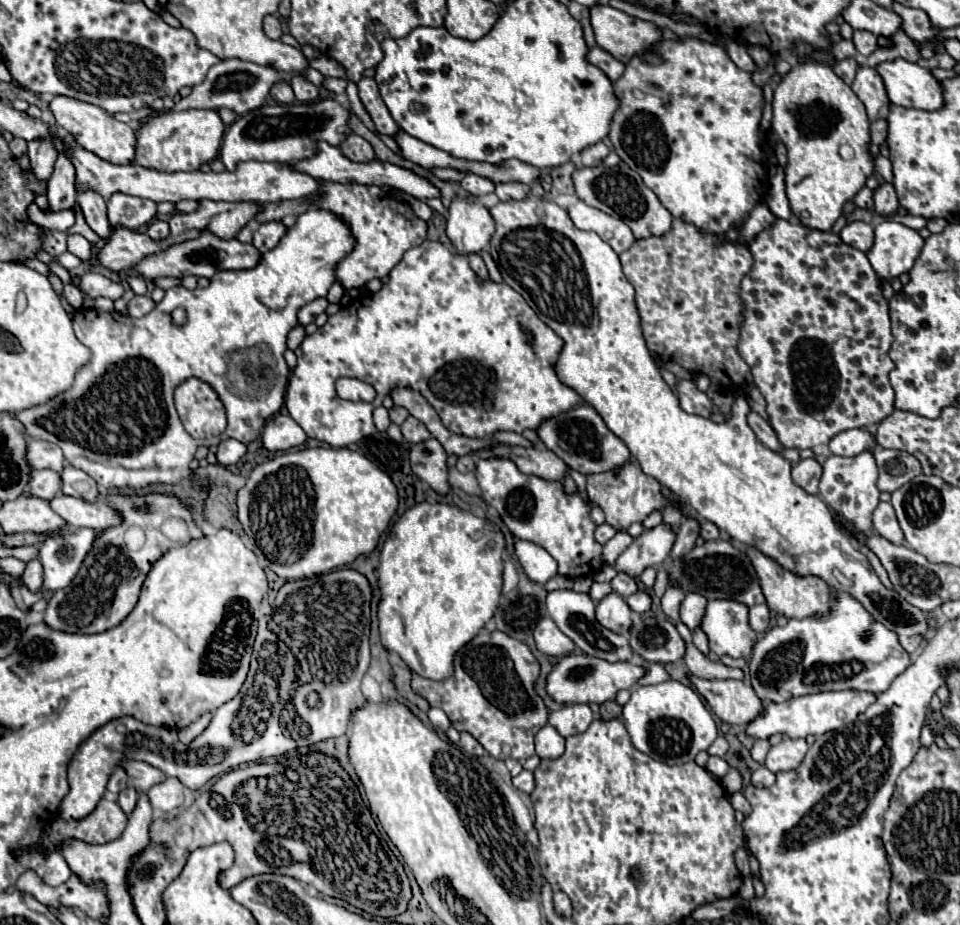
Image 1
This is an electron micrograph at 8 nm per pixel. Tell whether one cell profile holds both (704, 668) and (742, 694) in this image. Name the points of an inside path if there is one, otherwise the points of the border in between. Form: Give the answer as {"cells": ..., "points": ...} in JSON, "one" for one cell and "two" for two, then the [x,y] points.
{"cells":"two","points":[[690,674],[694,674],[696,677],[699,677],[700,679],[709,680],[746,679]]}

